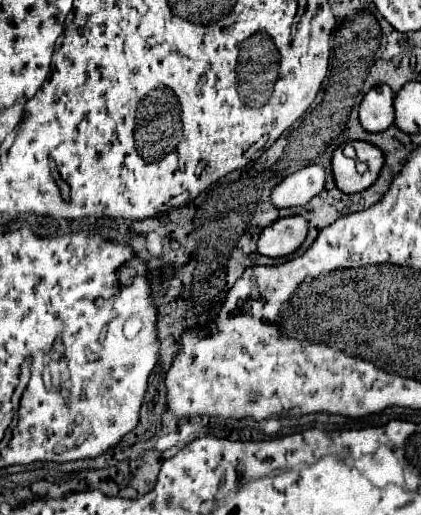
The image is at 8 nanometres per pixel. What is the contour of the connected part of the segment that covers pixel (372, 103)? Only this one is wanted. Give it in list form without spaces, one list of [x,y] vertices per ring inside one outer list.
[[[389,85],[367,91],[359,107],[359,123],[369,133],[379,133],[393,125],[393,91]]]

